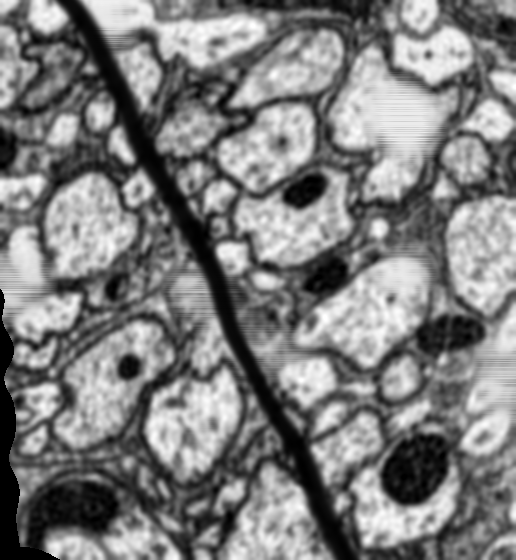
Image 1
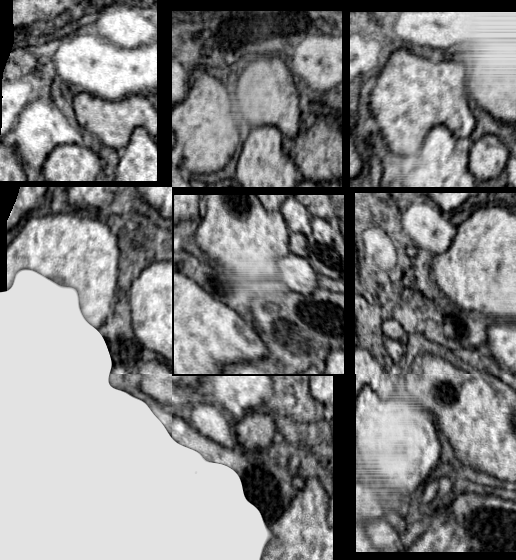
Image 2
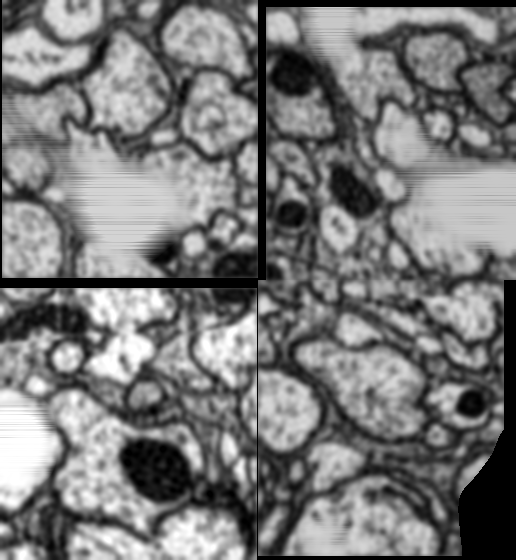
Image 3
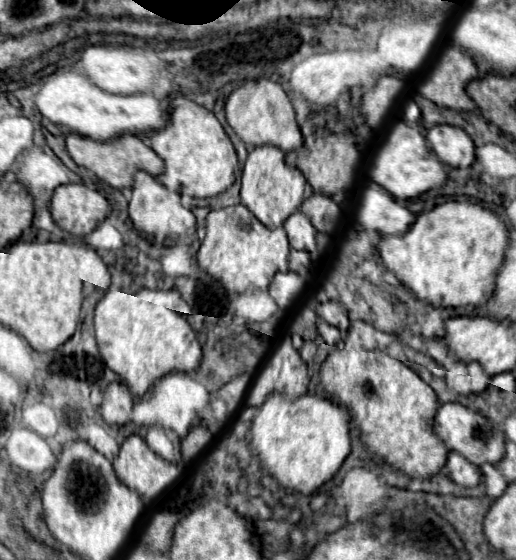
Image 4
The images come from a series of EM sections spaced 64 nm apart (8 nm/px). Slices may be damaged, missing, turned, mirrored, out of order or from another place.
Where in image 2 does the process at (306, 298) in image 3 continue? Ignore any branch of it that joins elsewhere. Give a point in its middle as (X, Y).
(394, 349)

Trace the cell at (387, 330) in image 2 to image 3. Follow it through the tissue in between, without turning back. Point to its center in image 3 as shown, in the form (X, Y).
(325, 283)

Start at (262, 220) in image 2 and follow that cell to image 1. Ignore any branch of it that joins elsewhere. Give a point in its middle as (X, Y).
(302, 220)

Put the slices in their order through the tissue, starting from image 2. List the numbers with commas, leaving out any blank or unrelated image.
2, 1, 4, 3

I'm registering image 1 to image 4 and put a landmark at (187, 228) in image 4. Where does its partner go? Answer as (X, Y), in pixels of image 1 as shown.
(371, 186)

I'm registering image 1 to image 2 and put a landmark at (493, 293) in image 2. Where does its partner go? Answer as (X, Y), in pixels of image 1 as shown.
(80, 259)

